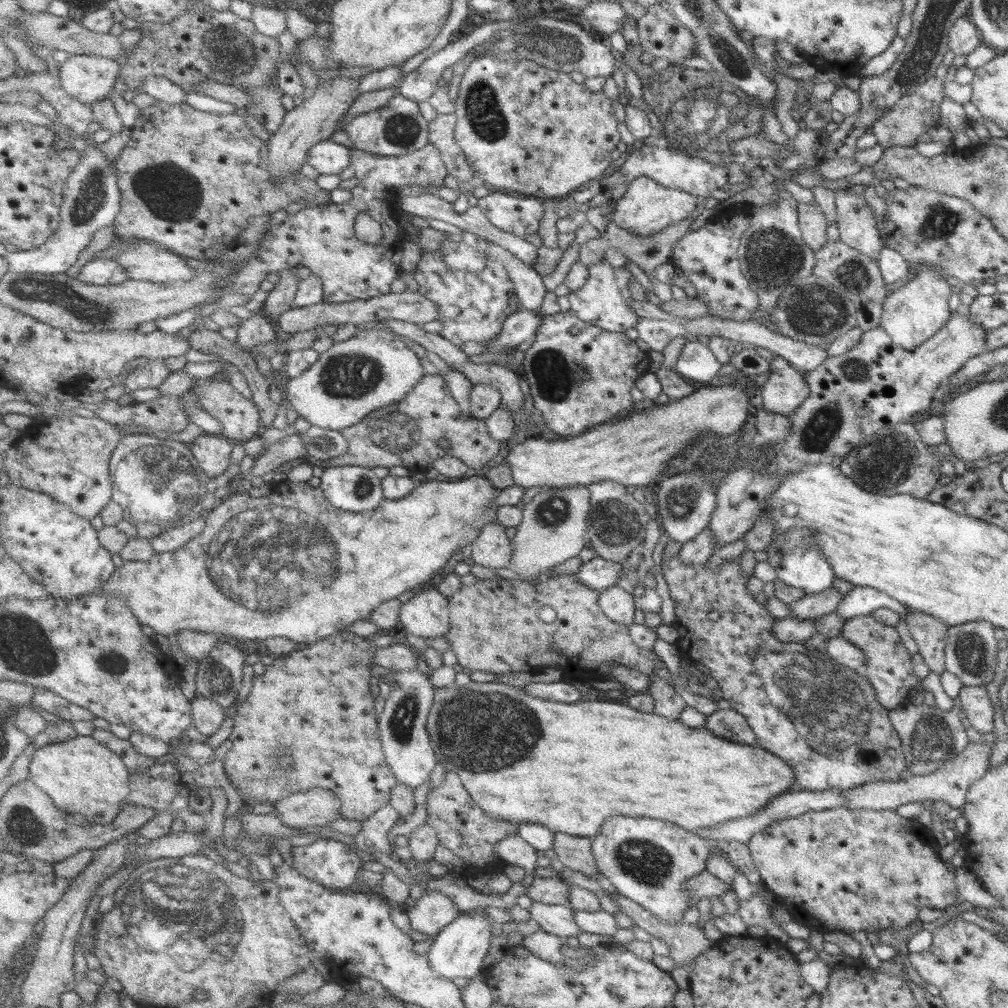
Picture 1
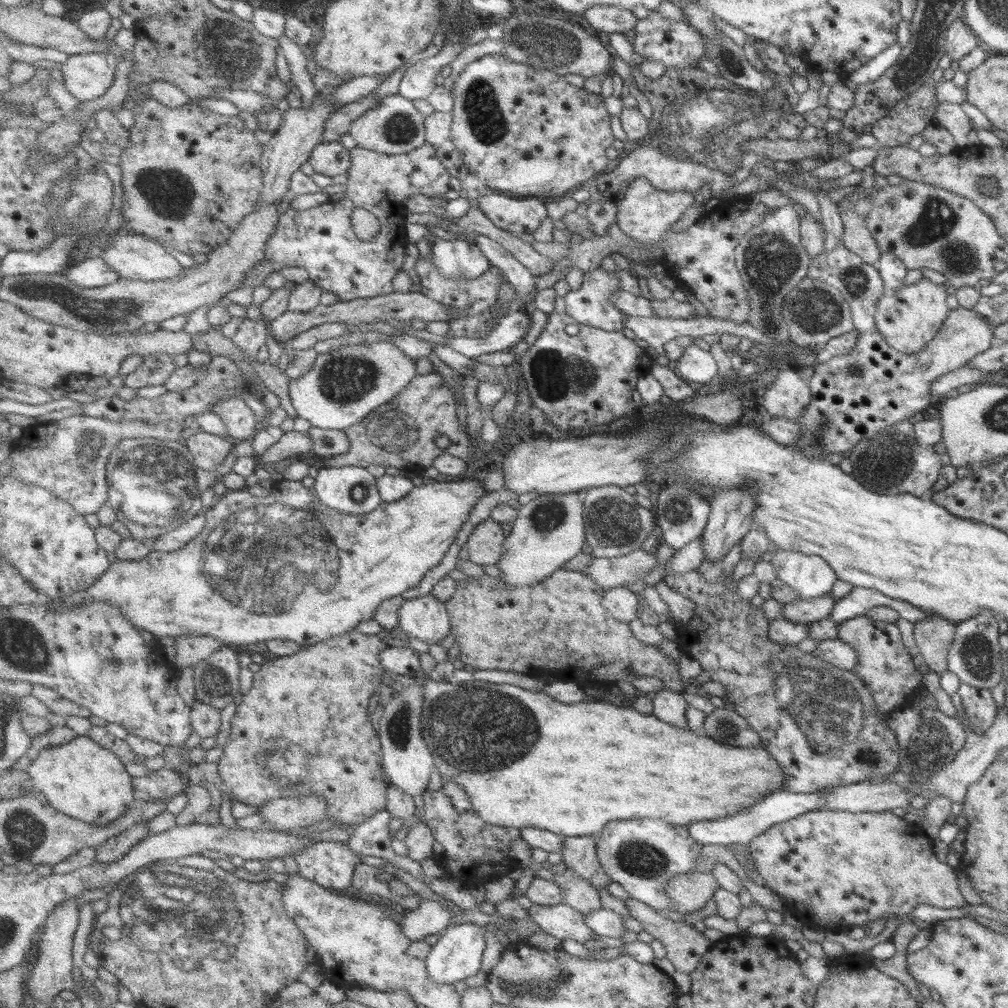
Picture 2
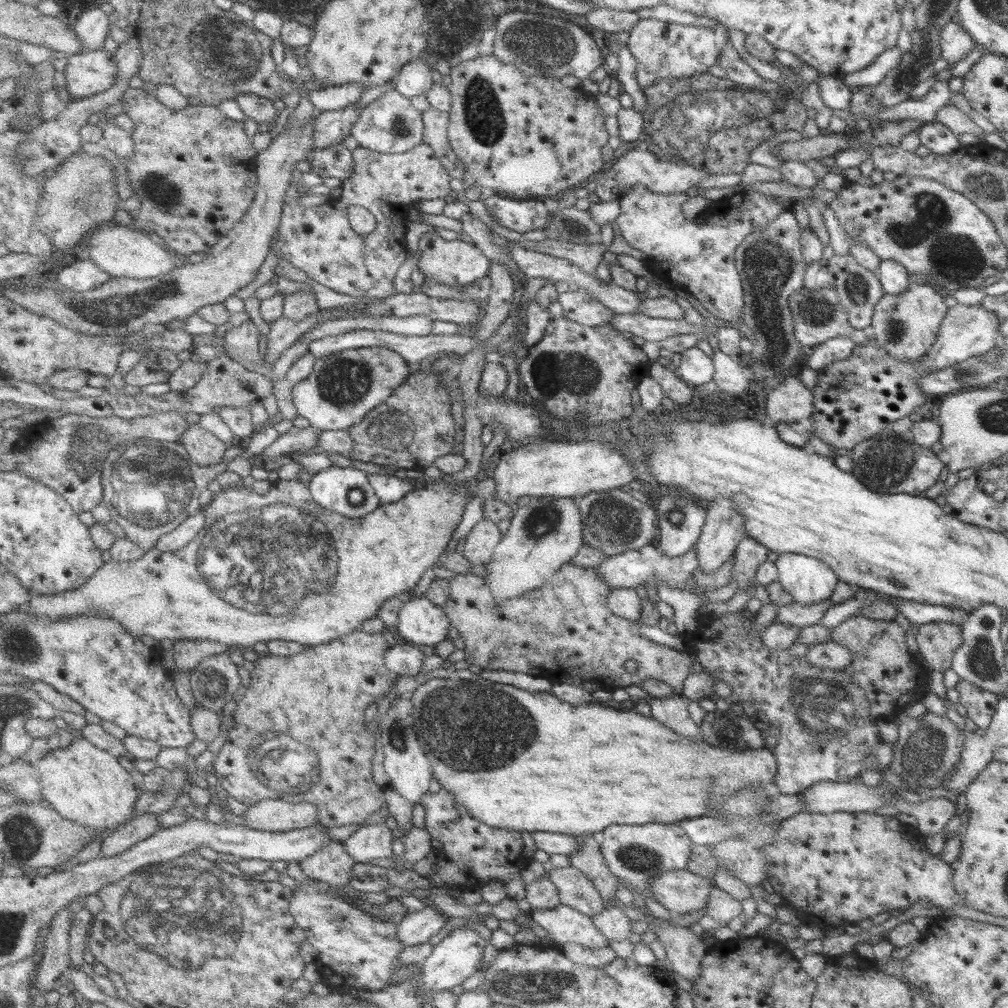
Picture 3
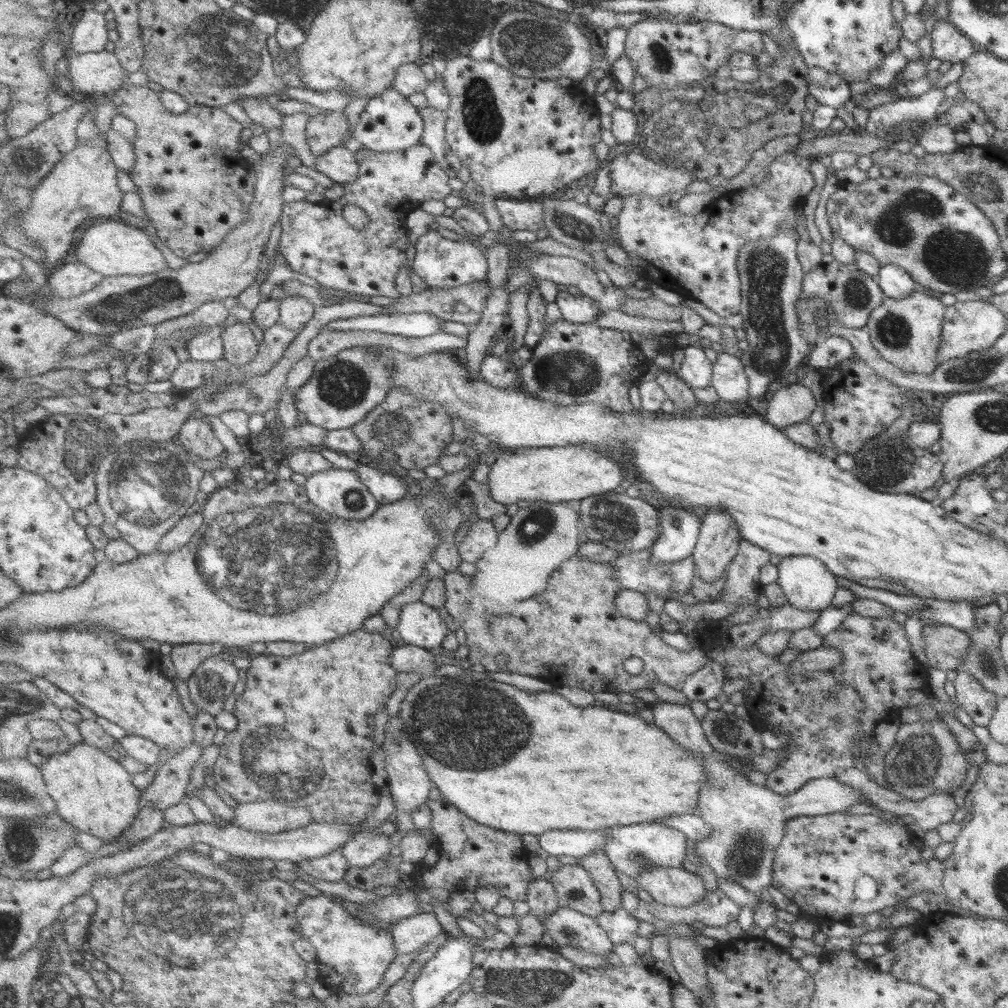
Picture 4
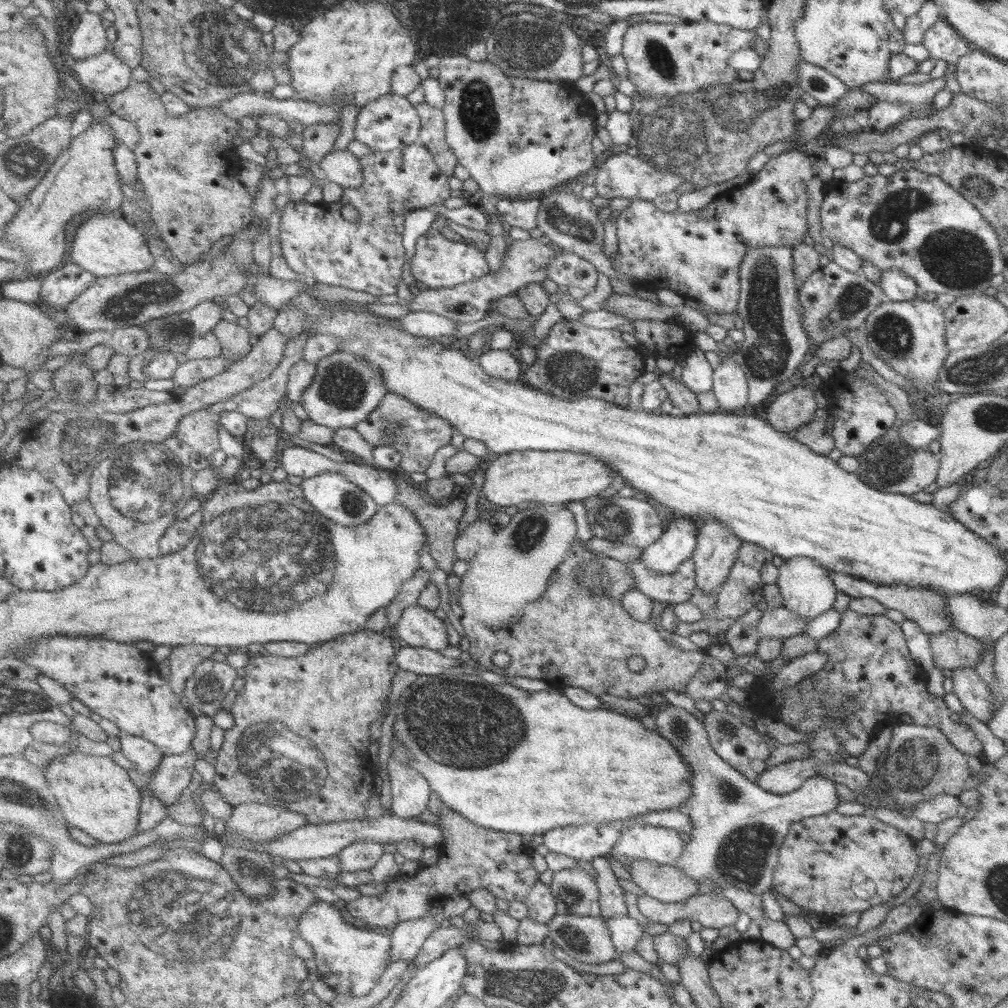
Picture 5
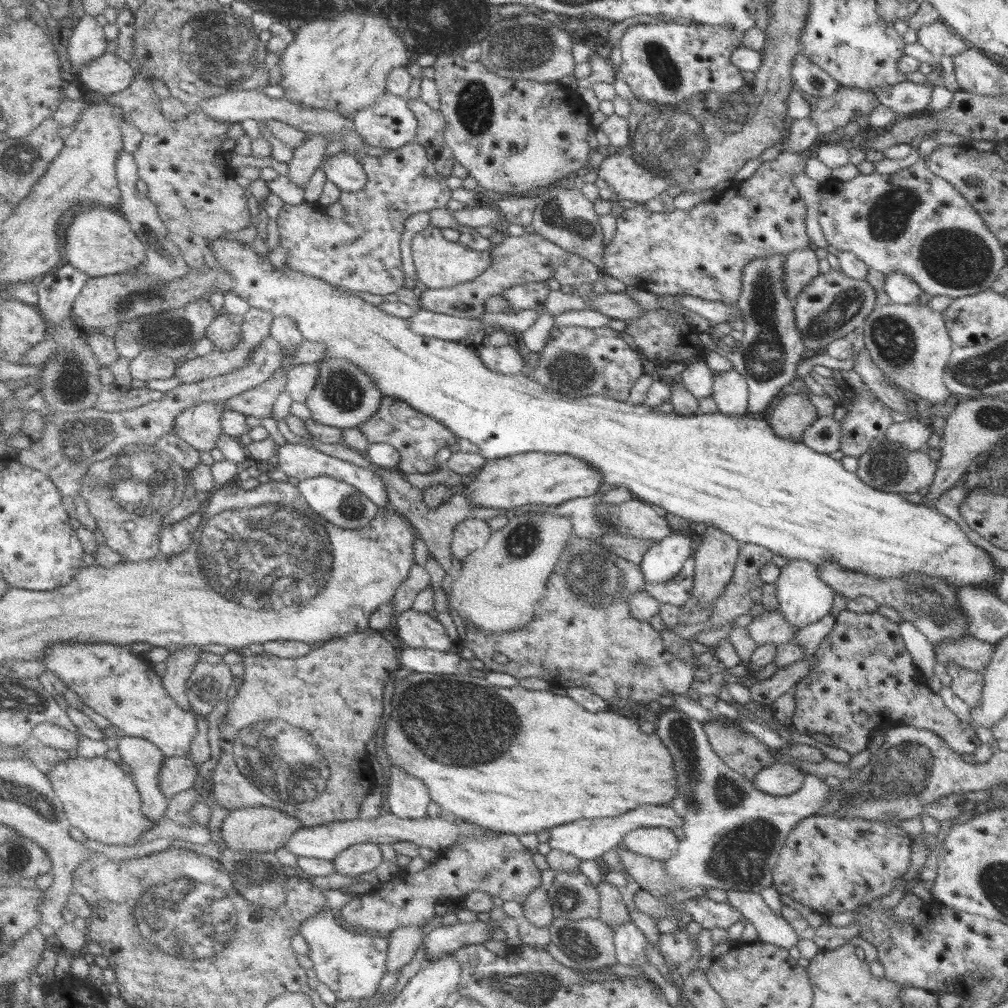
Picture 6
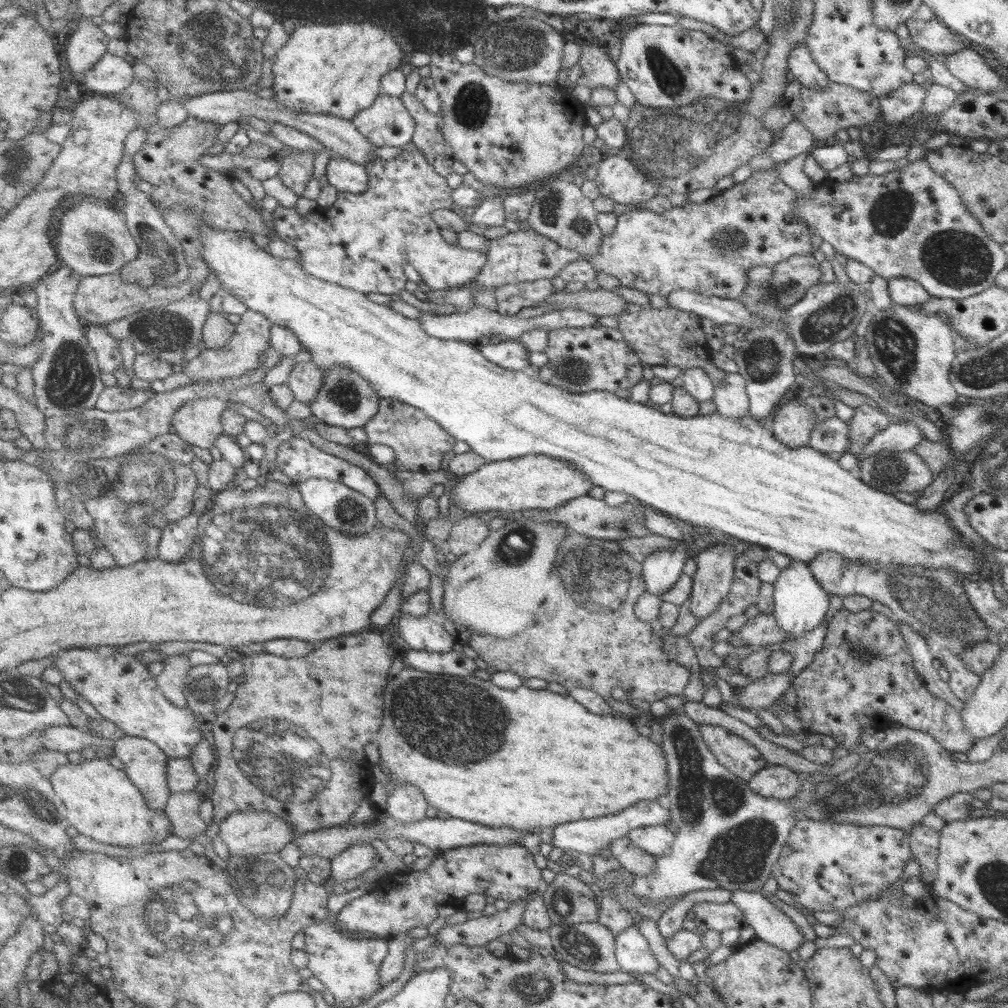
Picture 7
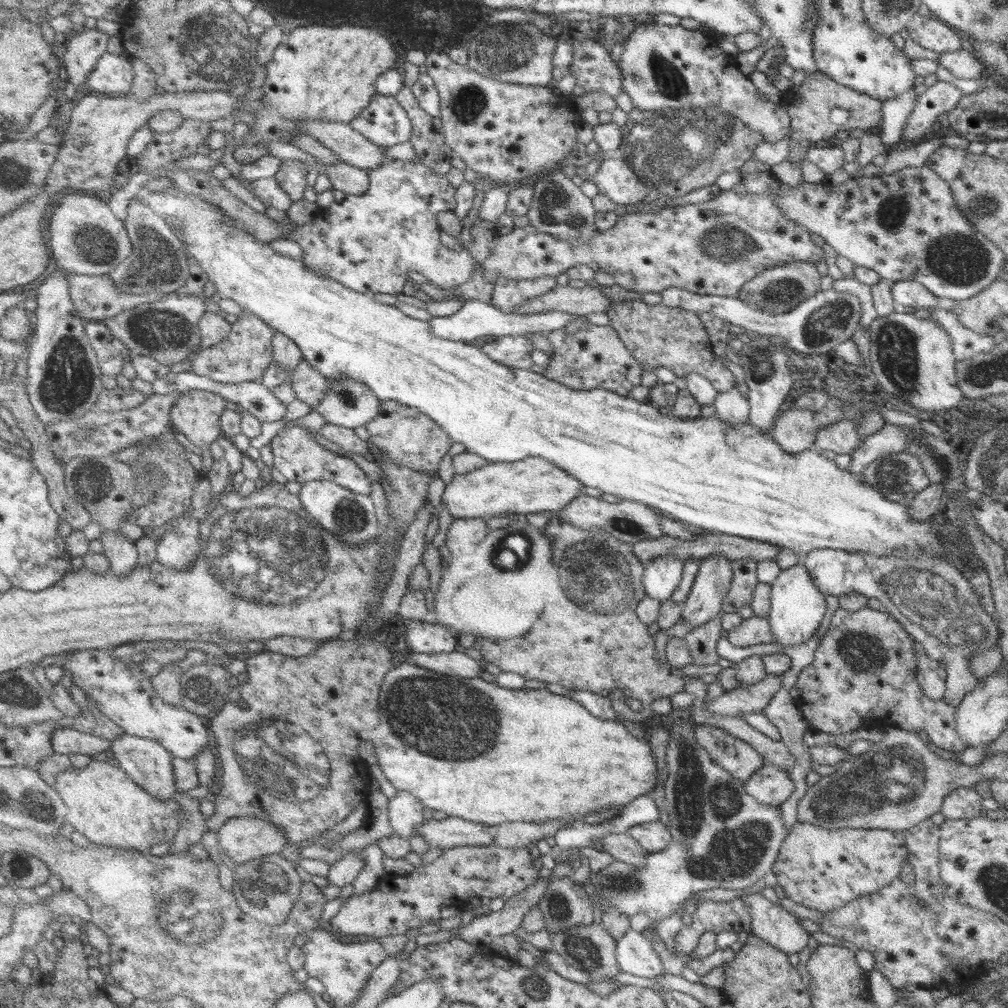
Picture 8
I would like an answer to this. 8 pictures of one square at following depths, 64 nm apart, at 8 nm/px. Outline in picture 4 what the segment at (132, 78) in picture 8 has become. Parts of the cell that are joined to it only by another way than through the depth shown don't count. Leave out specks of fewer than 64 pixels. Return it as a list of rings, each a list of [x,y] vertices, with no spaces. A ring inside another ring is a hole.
[[[103,50],[88,54],[71,52],[68,57],[73,88],[78,93],[112,94],[130,83],[130,74],[114,51]]]

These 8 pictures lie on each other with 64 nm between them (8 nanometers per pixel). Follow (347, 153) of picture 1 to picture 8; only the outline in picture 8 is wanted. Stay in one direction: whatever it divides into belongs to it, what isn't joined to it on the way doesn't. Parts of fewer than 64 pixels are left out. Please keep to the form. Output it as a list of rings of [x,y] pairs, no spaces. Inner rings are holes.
[[[345,160],[340,161],[340,164],[328,165],[327,175],[334,189],[352,195],[364,195],[370,191],[371,177],[369,172],[348,164]]]

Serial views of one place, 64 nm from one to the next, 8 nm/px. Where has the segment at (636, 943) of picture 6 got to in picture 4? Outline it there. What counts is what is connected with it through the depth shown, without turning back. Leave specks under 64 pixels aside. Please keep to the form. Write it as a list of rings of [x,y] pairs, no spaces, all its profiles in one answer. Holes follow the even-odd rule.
[[[621,908],[616,912],[605,911],[597,919],[609,932],[616,944],[624,944],[626,942],[634,944],[634,940],[638,936],[638,930],[640,930],[640,920],[636,919],[628,910]]]

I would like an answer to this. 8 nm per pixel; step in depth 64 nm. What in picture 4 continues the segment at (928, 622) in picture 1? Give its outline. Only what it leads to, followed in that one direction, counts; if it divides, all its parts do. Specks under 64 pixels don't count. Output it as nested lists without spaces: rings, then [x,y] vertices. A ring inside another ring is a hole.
[[[949,625],[923,626],[922,643],[930,668],[945,672],[957,671],[972,646],[968,633]]]

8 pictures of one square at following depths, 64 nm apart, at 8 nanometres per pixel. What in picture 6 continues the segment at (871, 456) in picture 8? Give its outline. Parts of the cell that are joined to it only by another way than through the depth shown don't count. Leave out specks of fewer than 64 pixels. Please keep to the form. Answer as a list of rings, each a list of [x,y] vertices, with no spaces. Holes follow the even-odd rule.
[[[914,418],[903,422],[893,422],[883,438],[886,442],[898,443],[909,451],[920,451],[927,446],[926,442],[930,435],[931,430],[920,423],[918,418]]]

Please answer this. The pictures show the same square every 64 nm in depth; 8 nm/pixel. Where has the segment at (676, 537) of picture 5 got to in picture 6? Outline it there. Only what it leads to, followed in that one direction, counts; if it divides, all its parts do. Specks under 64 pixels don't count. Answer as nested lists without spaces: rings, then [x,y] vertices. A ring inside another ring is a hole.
[[[676,531],[672,536],[667,536],[650,547],[641,567],[649,584],[664,584],[683,572],[692,554],[694,554],[692,536],[683,531]]]

